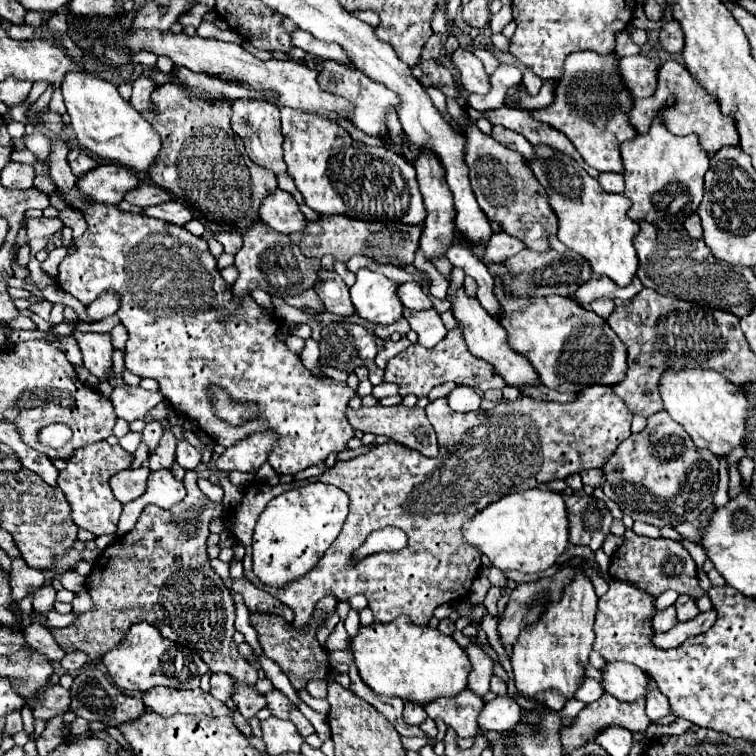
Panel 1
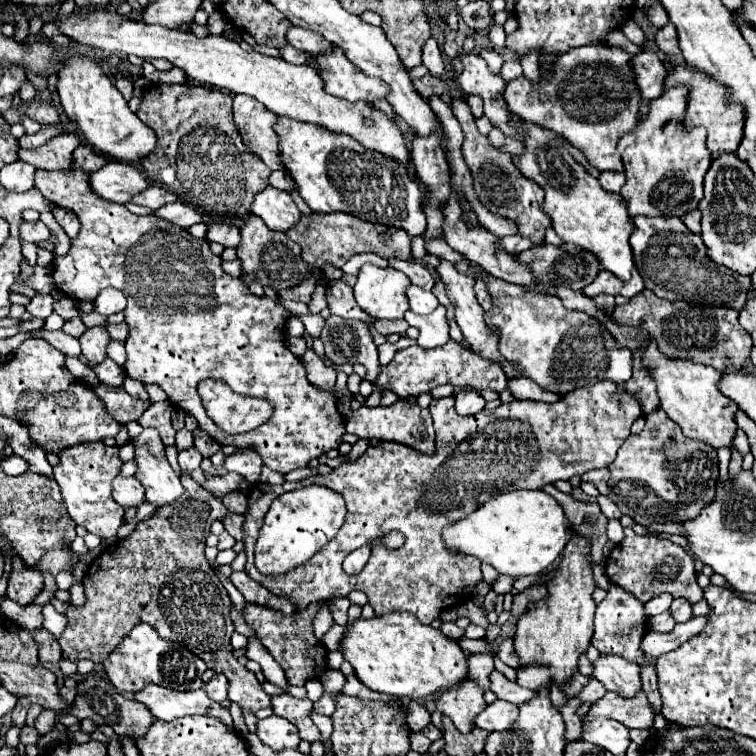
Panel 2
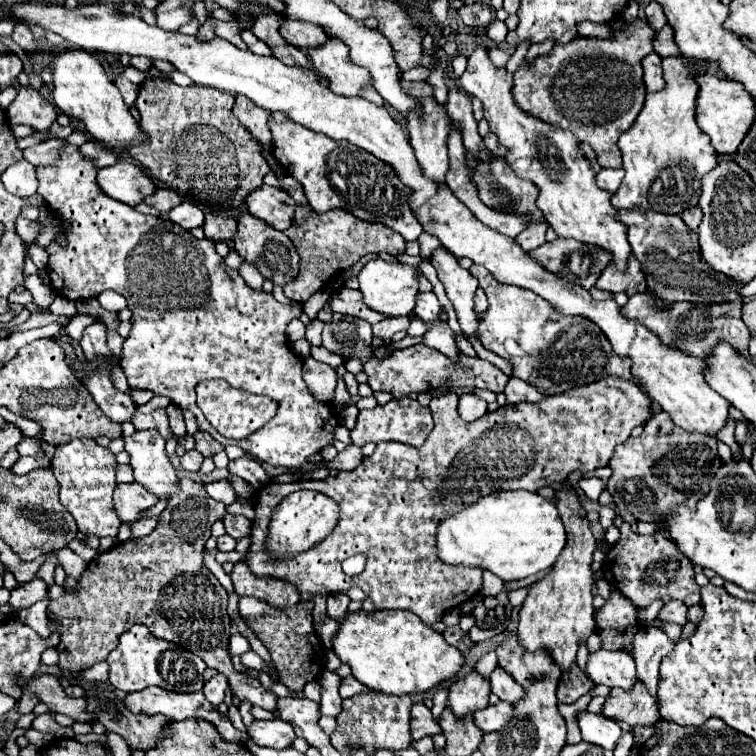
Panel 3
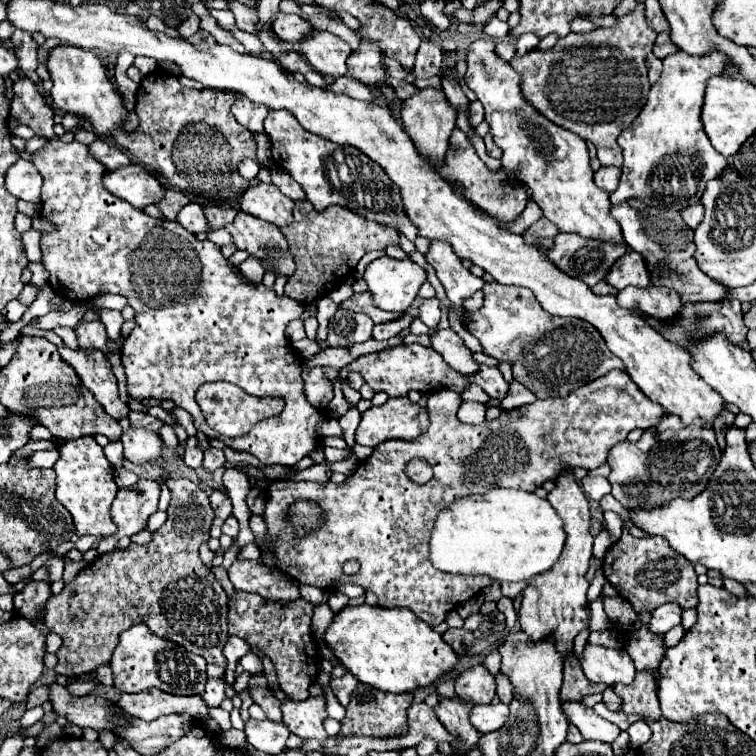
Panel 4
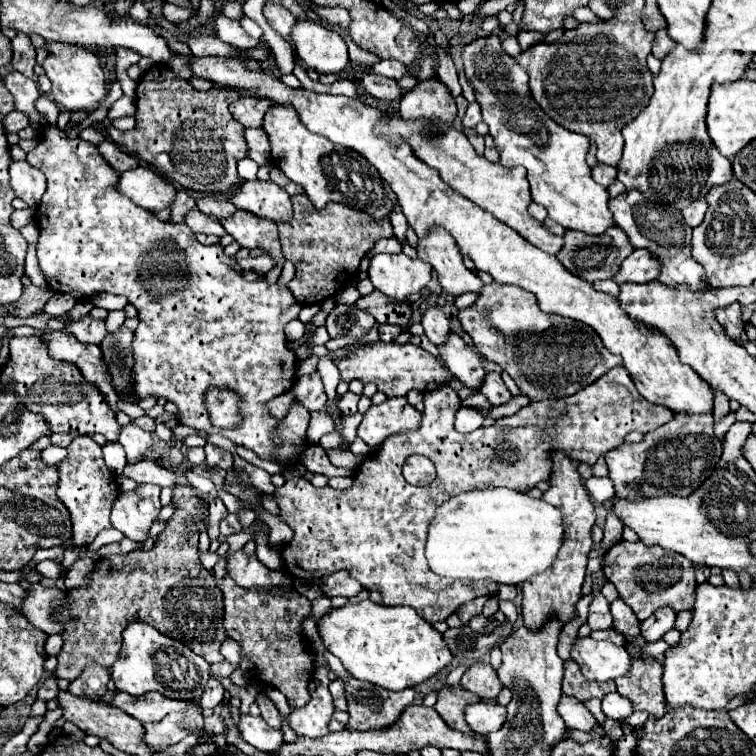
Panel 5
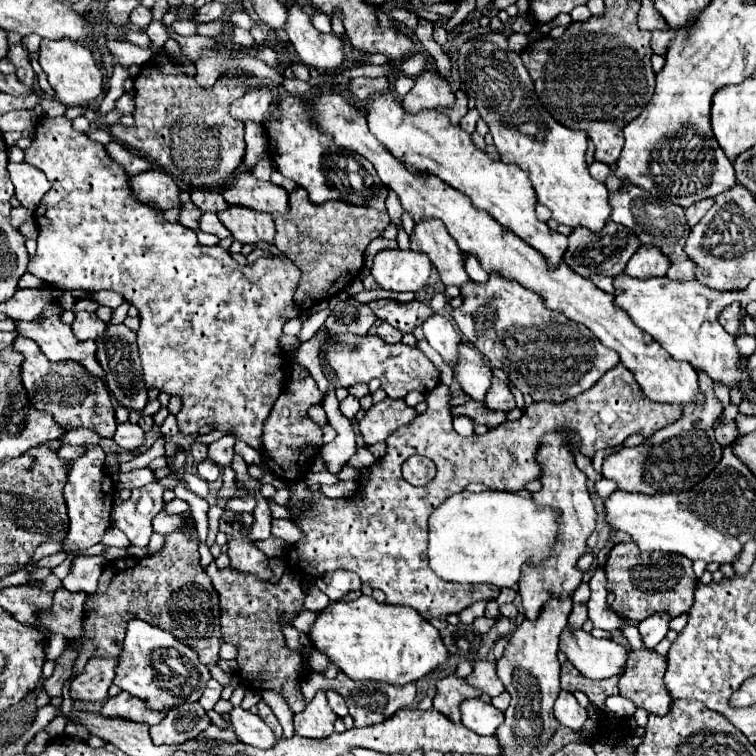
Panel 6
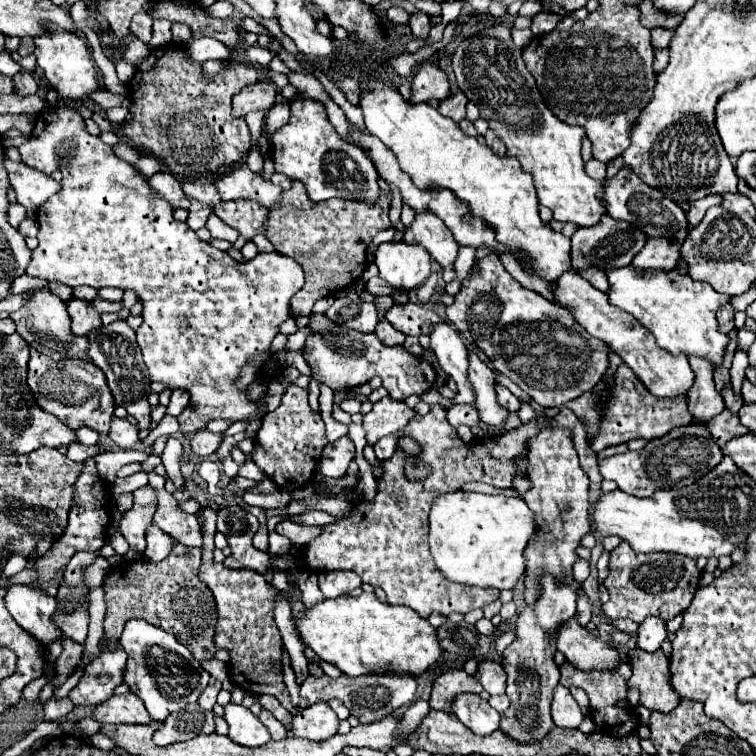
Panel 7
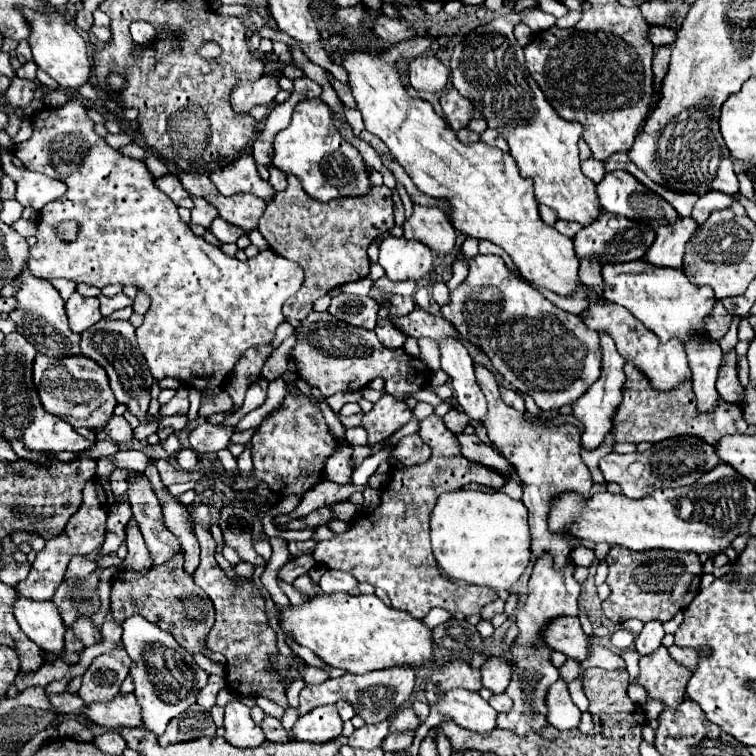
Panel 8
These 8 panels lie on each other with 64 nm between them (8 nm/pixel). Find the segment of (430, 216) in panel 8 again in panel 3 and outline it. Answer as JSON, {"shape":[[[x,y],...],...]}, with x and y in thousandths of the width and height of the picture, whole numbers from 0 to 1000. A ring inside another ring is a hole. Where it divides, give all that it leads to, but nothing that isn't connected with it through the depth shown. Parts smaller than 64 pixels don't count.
{"shape":[[[577,331],[571,336],[571,352],[577,354],[582,373],[590,381],[590,392],[606,415],[611,439],[632,447],[632,415],[627,410],[627,384],[632,381],[632,370],[619,357],[608,354],[606,344],[593,331]]]}

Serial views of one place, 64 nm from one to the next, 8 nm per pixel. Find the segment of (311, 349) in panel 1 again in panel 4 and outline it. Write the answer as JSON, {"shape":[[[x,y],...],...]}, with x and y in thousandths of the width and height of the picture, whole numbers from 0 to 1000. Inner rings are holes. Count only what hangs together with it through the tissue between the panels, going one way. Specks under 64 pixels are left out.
{"shape":[[[426,484],[402,487],[402,519],[407,524],[407,532],[413,532],[418,540],[431,540],[434,532],[442,526],[442,508],[431,500]]]}

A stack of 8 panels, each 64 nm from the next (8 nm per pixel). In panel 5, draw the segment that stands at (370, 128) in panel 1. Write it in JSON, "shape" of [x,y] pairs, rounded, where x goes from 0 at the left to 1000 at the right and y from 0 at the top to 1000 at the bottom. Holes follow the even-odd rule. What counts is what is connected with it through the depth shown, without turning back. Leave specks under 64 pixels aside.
{"shape":[[[410,29],[392,32],[386,53],[394,77],[407,90],[415,90],[423,98],[455,95],[460,85],[460,63],[455,53],[431,37],[423,37]]]}

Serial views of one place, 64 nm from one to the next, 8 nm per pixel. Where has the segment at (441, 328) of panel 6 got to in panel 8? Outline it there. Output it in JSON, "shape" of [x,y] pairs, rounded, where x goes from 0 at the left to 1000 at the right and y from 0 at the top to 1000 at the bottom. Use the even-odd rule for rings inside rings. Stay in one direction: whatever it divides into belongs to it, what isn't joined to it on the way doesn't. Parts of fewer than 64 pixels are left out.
{"shape":[[[593,444],[579,452],[585,481],[582,487],[595,497],[598,513],[601,513],[601,529],[606,537],[624,550],[624,556],[640,556],[643,545],[643,529],[640,521],[635,519],[630,500],[627,500],[627,487],[624,487],[624,474],[619,468],[619,460],[614,452],[601,444]]]}

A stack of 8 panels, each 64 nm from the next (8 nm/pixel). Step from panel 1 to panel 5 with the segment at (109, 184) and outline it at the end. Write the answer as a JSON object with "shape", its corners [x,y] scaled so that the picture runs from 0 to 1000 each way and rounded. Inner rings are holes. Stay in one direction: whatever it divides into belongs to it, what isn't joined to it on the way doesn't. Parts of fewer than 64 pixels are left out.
{"shape":[[[190,220],[159,228],[153,251],[161,259],[172,262],[180,272],[201,280],[222,275],[230,259],[230,246],[222,243],[222,238],[217,238],[204,225],[196,225]]]}

